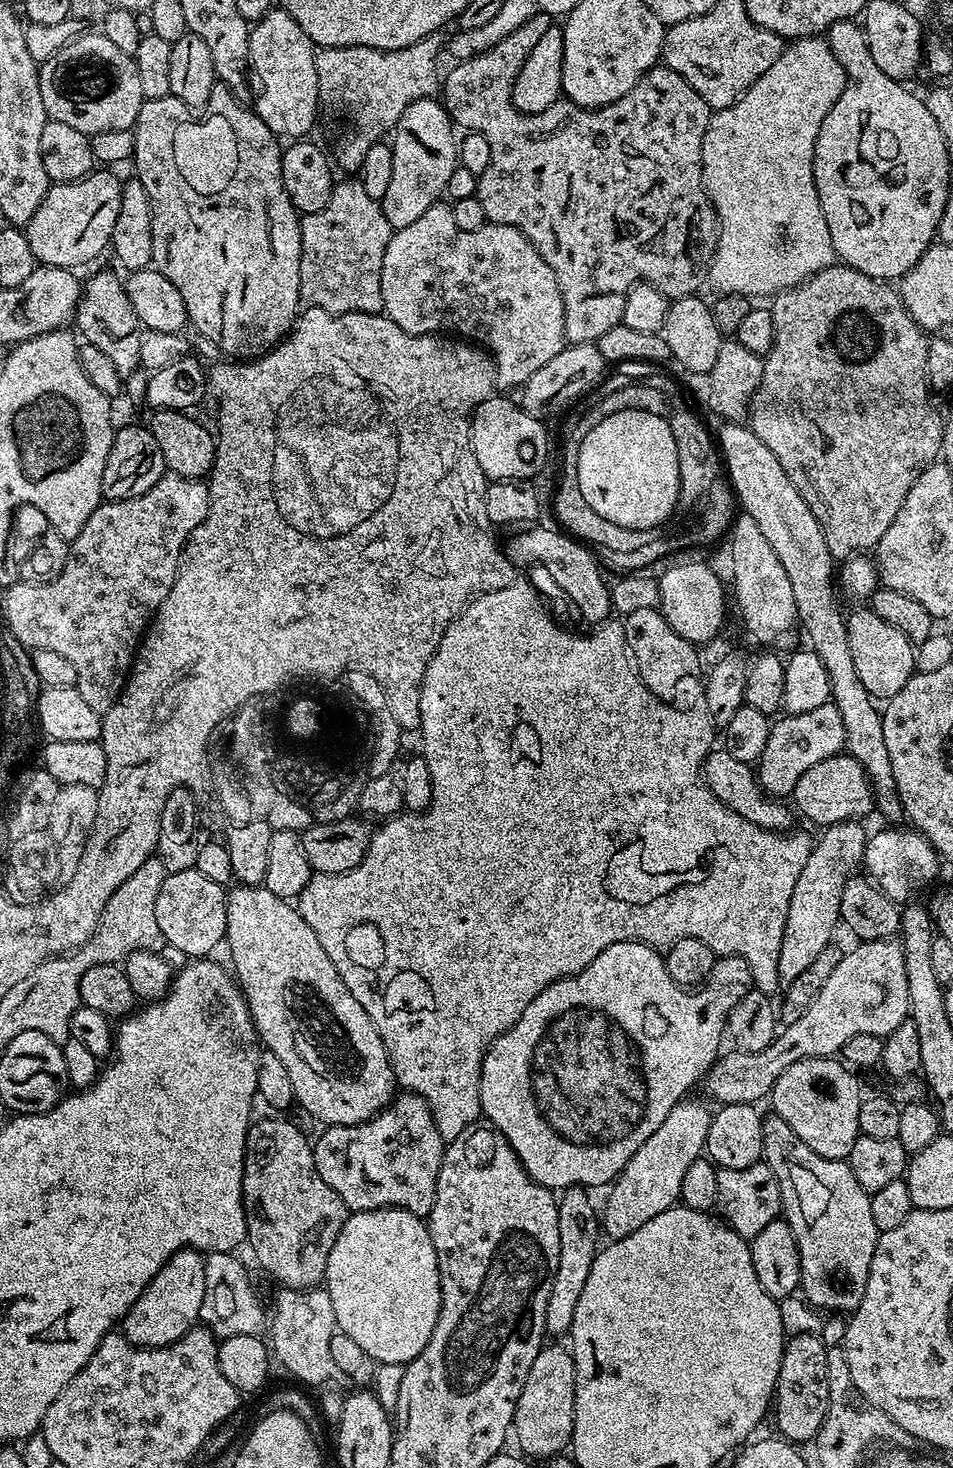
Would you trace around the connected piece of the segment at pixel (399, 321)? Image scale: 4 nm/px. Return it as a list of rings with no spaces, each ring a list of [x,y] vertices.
[[[438,202],[434,206],[430,206],[430,210],[426,210],[426,214],[422,214],[417,221],[410,222],[410,226],[397,228],[393,231],[390,242],[386,246],[386,254],[382,258],[380,281],[382,282],[382,302],[384,303],[383,315],[394,321],[398,326],[402,326],[402,330],[406,330],[415,336],[455,334],[465,341],[475,342],[487,351],[496,364],[497,389],[519,389],[530,378],[530,374],[542,370],[542,366],[546,366],[546,362],[550,362],[550,358],[554,358],[554,354],[558,354],[566,347],[564,338],[566,314],[564,313],[562,290],[558,286],[558,278],[554,274],[554,270],[550,270],[546,258],[542,258],[542,254],[538,254],[538,250],[528,241],[526,234],[522,234],[522,230],[518,230],[514,226],[486,222],[478,230],[463,232],[458,230],[458,225],[454,222],[451,207],[447,203]]]

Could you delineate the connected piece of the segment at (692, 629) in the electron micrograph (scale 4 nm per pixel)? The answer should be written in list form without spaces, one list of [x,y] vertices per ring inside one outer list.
[[[688,560],[685,564],[676,564],[673,568],[668,568],[664,572],[664,576],[661,575],[659,577],[659,584],[660,584],[660,602],[659,602],[659,609],[663,612],[664,617],[668,622],[670,622],[670,626],[674,626],[674,630],[678,630],[678,634],[682,634],[682,638],[686,638],[691,644],[695,644],[697,646],[703,646],[707,640],[712,640],[715,638],[716,635],[720,632],[720,627],[724,624],[724,588],[726,592],[726,584],[719,580],[716,577],[716,572],[714,569],[711,568],[708,564],[703,564],[700,560]]]

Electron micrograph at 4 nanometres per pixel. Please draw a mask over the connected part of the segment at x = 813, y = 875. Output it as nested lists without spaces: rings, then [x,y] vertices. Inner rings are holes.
[[[847,820],[837,824],[827,825],[824,832],[813,843],[810,858],[806,858],[806,866],[802,866],[802,874],[798,874],[798,883],[794,885],[794,894],[790,894],[790,910],[786,914],[786,930],[782,934],[782,950],[778,952],[778,978],[781,985],[787,986],[802,974],[802,970],[807,970],[814,963],[814,958],[826,950],[828,944],[833,943],[836,932],[836,924],[841,923],[840,907],[842,906],[842,889],[846,887],[846,882],[861,867],[866,842],[868,841],[869,829],[863,828],[860,820]]]

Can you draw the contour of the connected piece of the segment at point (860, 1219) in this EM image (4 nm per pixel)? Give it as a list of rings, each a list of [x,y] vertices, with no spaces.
[[[768,1114],[764,1116],[762,1146],[764,1147],[763,1163],[768,1164],[774,1174],[774,1178],[778,1178],[783,1219],[787,1220],[790,1230],[798,1242],[798,1250],[800,1251],[800,1288],[802,1289],[804,1300],[816,1310],[825,1308],[828,1314],[851,1314],[855,1312],[862,1302],[862,1294],[866,1294],[866,1278],[870,1270],[870,1258],[874,1258],[874,1246],[876,1245],[876,1239],[880,1236],[880,1231],[874,1226],[874,1214],[870,1211],[871,1196],[868,1195],[866,1190],[862,1190],[862,1186],[858,1186],[858,1178],[854,1178],[847,1159],[831,1160],[830,1158],[822,1158],[822,1154],[814,1154],[814,1150],[810,1150],[810,1146],[806,1146],[806,1142],[802,1142],[802,1138],[798,1138],[798,1134],[794,1134],[794,1130],[790,1130],[790,1126],[786,1126],[786,1122],[782,1122],[782,1118],[778,1115]]]

